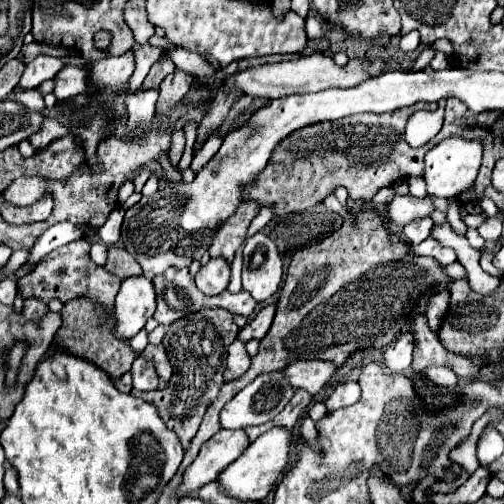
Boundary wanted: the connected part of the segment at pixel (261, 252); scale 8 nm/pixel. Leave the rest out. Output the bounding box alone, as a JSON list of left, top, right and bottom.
[243,233,283,303]

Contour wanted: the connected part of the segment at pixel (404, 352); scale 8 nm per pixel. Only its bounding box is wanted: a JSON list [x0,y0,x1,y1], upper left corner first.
[383,333,413,373]

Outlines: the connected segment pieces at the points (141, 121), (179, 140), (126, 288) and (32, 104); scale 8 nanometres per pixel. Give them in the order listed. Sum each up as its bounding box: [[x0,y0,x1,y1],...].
[[125,85,159,131],[169,131,185,167],[113,277,155,341],[13,89,45,111]]

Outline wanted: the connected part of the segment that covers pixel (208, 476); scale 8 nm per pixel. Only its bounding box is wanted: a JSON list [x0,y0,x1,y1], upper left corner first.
[177,431,249,497]

